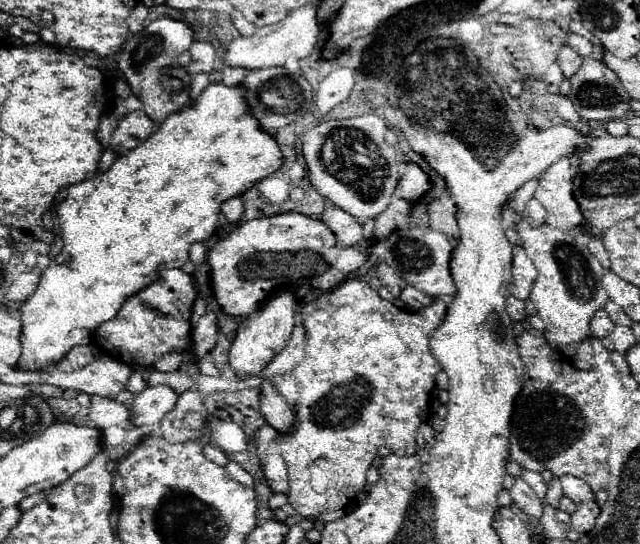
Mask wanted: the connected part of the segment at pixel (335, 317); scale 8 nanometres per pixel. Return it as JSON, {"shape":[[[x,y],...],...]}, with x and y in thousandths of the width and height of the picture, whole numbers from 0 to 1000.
{"shape":[[[542,509],[536,513],[530,524],[511,531],[508,542],[502,542],[498,550],[486,553],[486,557],[477,557],[470,561],[467,575],[470,575],[470,586],[467,586],[467,597],[477,605],[477,660],[470,664],[470,671],[458,682],[458,686],[448,686],[448,689],[430,689],[423,697],[427,711],[436,715],[448,741],[458,748],[461,756],[461,774],[458,781],[448,789],[448,792],[439,792],[436,796],[436,807],[433,807],[433,829],[436,836],[448,847],[448,862],[452,875],[452,928],[473,950],[502,950],[505,943],[511,943],[514,936],[533,936],[539,932],[570,892],[570,866],[577,862],[586,833],[592,822],[608,822],[617,836],[642,836],[652,829],[652,814],[648,814],[648,792],[658,778],[658,756],[664,752],[667,744],[667,733],[670,733],[670,719],[677,715],[677,704],[680,704],[680,689],[686,686],[686,671],[683,664],[673,656],[673,645],[670,645],[670,619],[673,612],[686,601],[686,594],[692,590],[692,575],[695,575],[695,564],[698,557],[692,553],[692,546],[677,546],[670,553],[670,561],[639,575],[633,568],[623,568],[617,561],[611,561],[608,553],[595,550],[592,539],[586,531],[580,531],[570,517],[564,513],[555,513],[555,509]]]}

